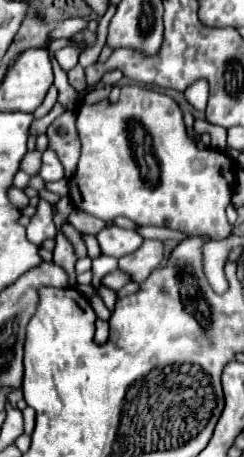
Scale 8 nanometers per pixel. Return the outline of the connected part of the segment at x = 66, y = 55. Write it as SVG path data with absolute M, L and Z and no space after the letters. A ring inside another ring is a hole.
M64 46L56 52L56 60L66 72L78 64L78 56L80 56L80 50L76 46Z

